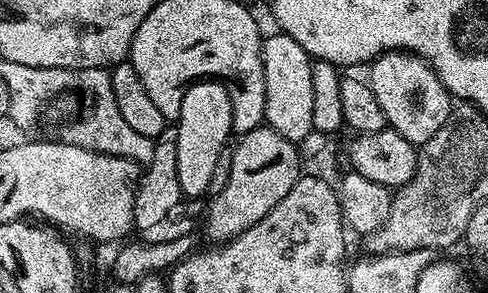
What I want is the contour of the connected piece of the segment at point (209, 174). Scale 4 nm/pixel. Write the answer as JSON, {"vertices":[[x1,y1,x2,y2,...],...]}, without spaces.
{"vertices":[[201,79,193,82,184,91,182,108,179,109,179,116,176,119,178,126,174,141,177,148,177,180,187,199,198,198,209,188,226,140,233,133,232,124,232,97,225,83,219,80]]}

